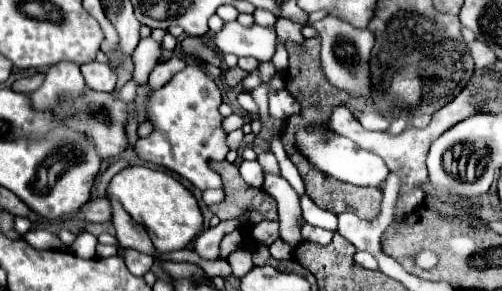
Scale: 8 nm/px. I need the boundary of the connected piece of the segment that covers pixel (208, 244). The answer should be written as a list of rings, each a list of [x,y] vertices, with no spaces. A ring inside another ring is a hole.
[[[238,218],[234,220],[222,220],[216,228],[208,228],[206,232],[202,232],[196,240],[194,252],[202,258],[202,260],[216,260],[218,258],[218,246],[224,234],[238,230],[242,226],[242,222]]]

